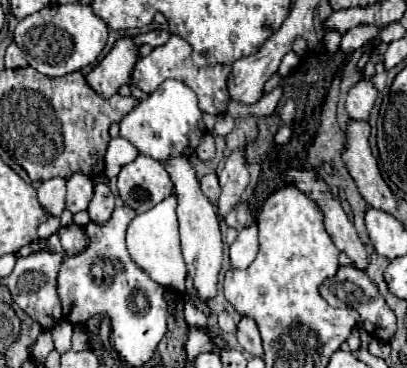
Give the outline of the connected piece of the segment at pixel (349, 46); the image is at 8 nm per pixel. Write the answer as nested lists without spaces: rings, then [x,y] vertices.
[[[366,24],[354,27],[343,34],[339,49],[346,53],[352,53],[376,37],[378,32],[377,26]]]

